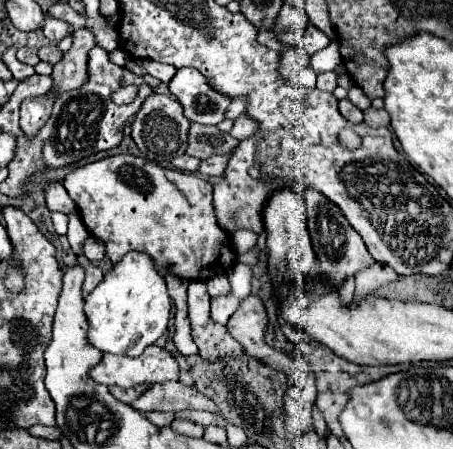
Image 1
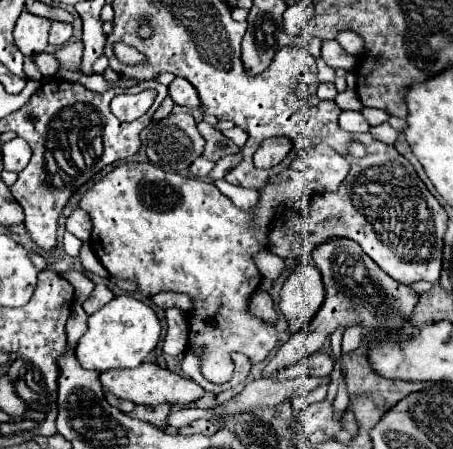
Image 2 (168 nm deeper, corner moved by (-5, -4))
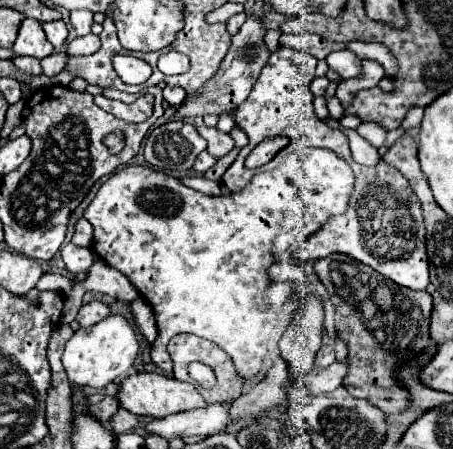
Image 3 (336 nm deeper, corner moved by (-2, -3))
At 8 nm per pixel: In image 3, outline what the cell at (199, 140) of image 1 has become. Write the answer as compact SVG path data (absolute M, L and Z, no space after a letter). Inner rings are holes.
M200 126L198 132L200 132L202 138L206 138L208 152L214 158L222 158L222 156L226 156L234 148L234 142L232 142L230 134L224 134L224 132L220 132L216 128L208 128L208 126Z

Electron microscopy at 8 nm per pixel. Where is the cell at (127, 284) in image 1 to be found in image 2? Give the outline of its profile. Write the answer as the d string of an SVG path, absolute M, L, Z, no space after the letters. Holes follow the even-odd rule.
M119 295L89 317L87 333L79 339L75 355L79 359L79 365L97 373L109 369L133 369L141 365L145 357L155 349L159 337L161 337L161 323L153 313L153 309L143 301L137 301L135 297Z

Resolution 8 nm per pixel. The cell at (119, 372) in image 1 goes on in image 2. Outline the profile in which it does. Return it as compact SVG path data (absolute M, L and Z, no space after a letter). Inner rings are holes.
M143 363L135 369L117 369L117 371L107 371L101 373L101 385L105 391L111 391L113 395L117 395L119 399L127 399L135 405L189 405L195 403L197 399L201 399L205 395L205 391L193 383L191 379L171 373L155 363Z

